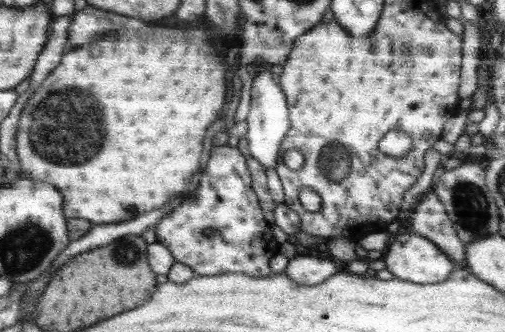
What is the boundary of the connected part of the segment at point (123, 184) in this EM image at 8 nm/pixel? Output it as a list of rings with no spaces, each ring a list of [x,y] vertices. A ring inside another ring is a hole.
[[[151,27],[147,33],[133,33],[133,31],[121,31],[121,35],[105,37],[97,43],[76,47],[63,55],[61,62],[55,71],[51,71],[49,77],[43,81],[33,95],[29,97],[27,105],[23,107],[18,119],[16,139],[16,154],[21,163],[21,174],[33,181],[51,183],[57,189],[63,189],[63,197],[67,197],[67,209],[63,209],[63,215],[67,219],[79,217],[93,223],[115,223],[115,221],[127,221],[141,213],[147,213],[151,209],[157,209],[171,201],[177,193],[185,191],[185,185],[193,177],[195,171],[199,171],[201,163],[201,149],[203,149],[203,137],[205,127],[209,127],[213,121],[221,117],[224,111],[225,97],[227,97],[227,83],[225,83],[225,67],[219,61],[219,51],[211,43],[211,35],[201,29],[171,29],[171,27],[157,27],[157,43],[155,43],[155,27]],[[117,51],[125,51],[125,57],[117,57]]]

